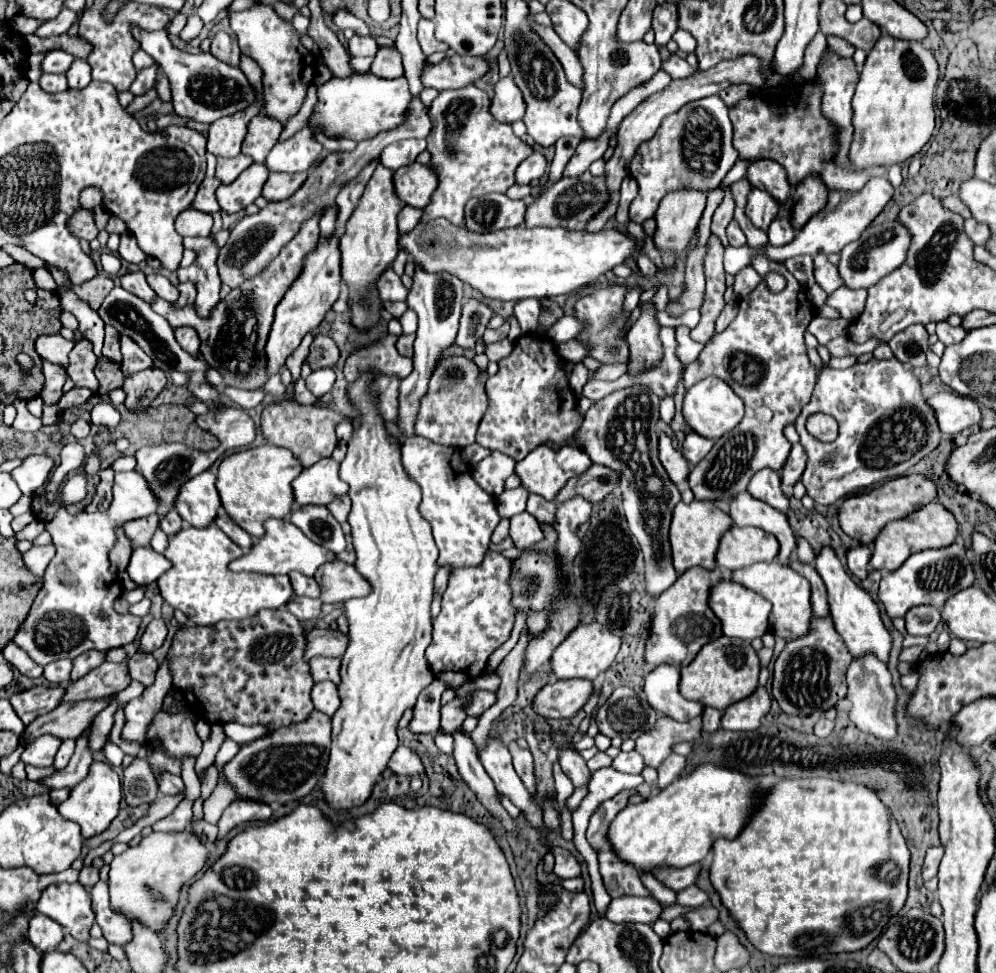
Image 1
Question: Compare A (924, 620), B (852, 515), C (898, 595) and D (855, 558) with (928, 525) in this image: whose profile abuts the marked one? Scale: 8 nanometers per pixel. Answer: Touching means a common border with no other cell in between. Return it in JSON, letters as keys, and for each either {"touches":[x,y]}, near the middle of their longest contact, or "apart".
{"A":"apart","B":{"touches":[902,517]},"C":{"touches":[919,551]},"D":{"touches":[869,560]}}

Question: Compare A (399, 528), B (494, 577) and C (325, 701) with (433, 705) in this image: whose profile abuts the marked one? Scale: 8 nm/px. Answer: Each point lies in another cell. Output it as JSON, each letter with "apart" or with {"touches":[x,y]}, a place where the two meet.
{"A":{"touches":[422,691]},"B":{"touches":[442,679]},"C":"apart"}

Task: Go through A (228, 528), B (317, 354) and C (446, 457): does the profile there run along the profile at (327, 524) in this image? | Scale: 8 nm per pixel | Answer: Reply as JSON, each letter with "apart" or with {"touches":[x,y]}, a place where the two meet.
{"A":"apart","B":"apart","C":"apart"}

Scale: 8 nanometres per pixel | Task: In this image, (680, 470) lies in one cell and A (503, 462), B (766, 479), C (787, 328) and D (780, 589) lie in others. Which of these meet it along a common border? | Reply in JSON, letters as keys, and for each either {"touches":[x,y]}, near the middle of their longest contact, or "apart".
{"A":"apart","B":"apart","C":{"touches":[688,475]},"D":"apart"}

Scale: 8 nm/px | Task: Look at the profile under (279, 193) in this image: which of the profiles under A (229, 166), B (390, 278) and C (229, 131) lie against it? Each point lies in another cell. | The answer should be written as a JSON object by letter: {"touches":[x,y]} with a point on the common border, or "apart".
{"A":"apart","B":"apart","C":"apart"}

